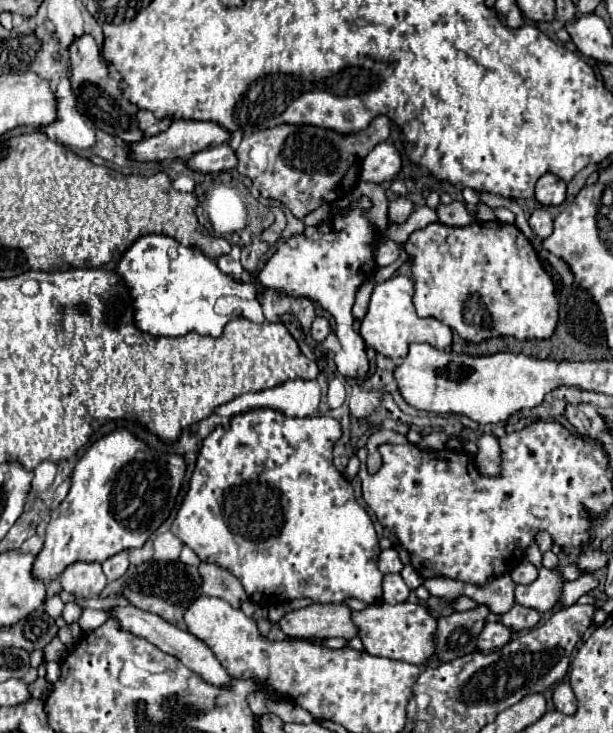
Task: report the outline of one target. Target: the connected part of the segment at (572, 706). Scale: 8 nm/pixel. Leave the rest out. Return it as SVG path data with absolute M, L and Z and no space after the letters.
M566 683L556 685L556 689L554 689L554 705L564 715L574 715L576 713L576 695L574 695L570 685L566 685Z

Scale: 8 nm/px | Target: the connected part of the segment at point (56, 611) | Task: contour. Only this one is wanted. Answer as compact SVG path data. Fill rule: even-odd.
M54 595L54 597L50 597L50 599L44 603L44 609L46 609L46 613L48 613L50 617L58 619L58 617L62 617L62 611L64 611L64 601L60 599L60 595Z

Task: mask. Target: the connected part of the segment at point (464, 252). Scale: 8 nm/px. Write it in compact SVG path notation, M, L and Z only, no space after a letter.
M476 221L466 227L430 223L408 237L404 251L412 263L414 305L418 317L438 319L470 343L480 343L494 337L516 337L520 341L552 337L558 323L554 283L544 271L532 243L516 225L500 221Z

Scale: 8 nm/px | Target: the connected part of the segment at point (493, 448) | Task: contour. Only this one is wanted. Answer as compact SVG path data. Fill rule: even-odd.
M484 433L476 441L476 465L484 475L498 475L500 473L500 445L492 433Z

